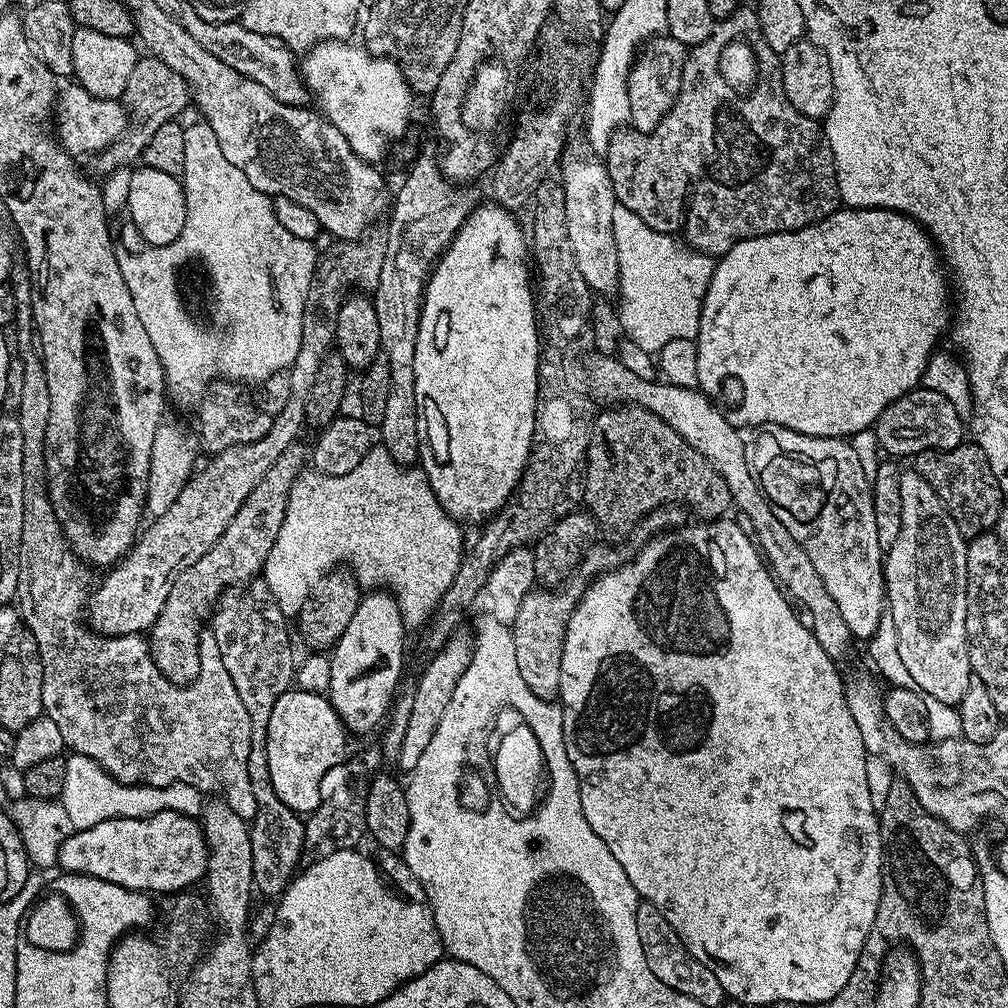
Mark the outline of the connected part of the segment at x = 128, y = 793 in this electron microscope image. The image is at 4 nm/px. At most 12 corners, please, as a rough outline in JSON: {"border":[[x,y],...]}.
{"border":[[69,755],[58,800],[75,829],[115,816],[196,818],[189,784],[122,784],[89,756]]}

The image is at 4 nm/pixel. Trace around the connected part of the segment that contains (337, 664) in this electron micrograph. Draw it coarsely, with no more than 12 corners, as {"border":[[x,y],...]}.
{"border":[[361,595],[330,649],[328,700],[345,729],[385,723],[404,671],[404,619]]}

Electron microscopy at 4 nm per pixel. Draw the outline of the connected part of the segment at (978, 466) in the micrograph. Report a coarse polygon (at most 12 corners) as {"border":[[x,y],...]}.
{"border":[[976,443],[920,452],[965,538],[995,529],[1006,494]]}

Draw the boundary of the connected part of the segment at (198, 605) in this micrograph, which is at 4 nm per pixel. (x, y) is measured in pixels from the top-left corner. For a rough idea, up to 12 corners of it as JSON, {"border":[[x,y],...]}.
{"border":[[300,442],[266,470],[213,548],[174,582],[150,629],[168,680],[198,674],[226,590],[263,573],[305,468]]}

